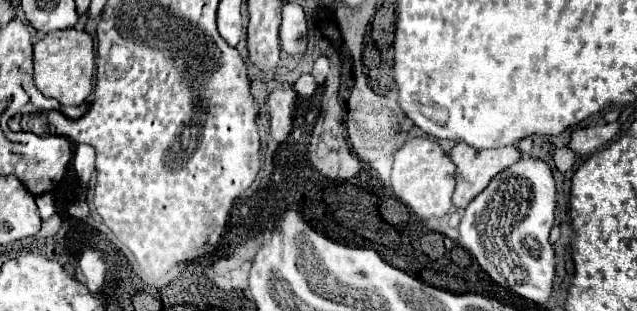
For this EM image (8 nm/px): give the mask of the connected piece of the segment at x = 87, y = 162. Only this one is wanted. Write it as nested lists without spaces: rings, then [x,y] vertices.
[[[77,144],[75,148],[75,156],[73,156],[73,168],[77,170],[77,176],[81,182],[89,182],[93,172],[95,172],[95,148],[91,144]]]

